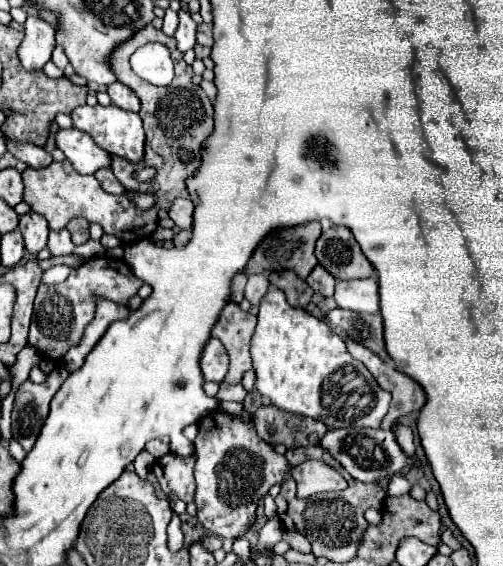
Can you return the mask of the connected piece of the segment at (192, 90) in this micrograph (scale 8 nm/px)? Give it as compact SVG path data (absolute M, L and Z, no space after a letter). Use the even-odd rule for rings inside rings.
M149 24L147 28L143 28L143 30L139 30L131 40L127 40L125 44L121 44L121 46L113 52L111 60L113 60L113 66L111 66L111 68L113 68L113 72L117 74L117 80L123 82L125 86L129 86L129 88L139 96L139 100L141 100L141 112L153 112L153 114L149 114L149 116L143 118L143 122L147 124L145 162L147 162L147 168L155 168L155 172L157 172L153 180L149 180L149 182L139 182L139 180L135 178L135 172L137 172L137 170L143 170L143 168L145 168L145 162L133 164L133 162L127 162L127 160L123 160L123 158L115 158L115 162L113 162L113 174L117 174L119 182L125 186L125 190L131 188L131 190L141 190L141 192L157 194L157 204L161 204L159 210L169 210L169 208L173 206L173 200L175 200L175 198L181 198L181 196L189 198L185 180L187 180L189 176L193 176L193 172L195 172L197 166L201 166L203 142L207 140L207 136L211 136L213 124L215 124L215 122L213 122L213 104L211 104L211 100L207 98L207 94L203 92L203 88L197 86L197 84L193 84L193 68L183 60L183 54L175 48L175 38L167 36L163 30L153 28L151 24ZM147 42L161 42L161 44L165 44L165 46L171 50L171 58L173 58L173 62L175 62L175 80L173 80L169 86L153 86L153 84L143 82L139 76L133 74L133 70L131 70L131 66L129 66L129 58L131 58L131 54L133 54L139 46L143 46L143 44L147 44Z

